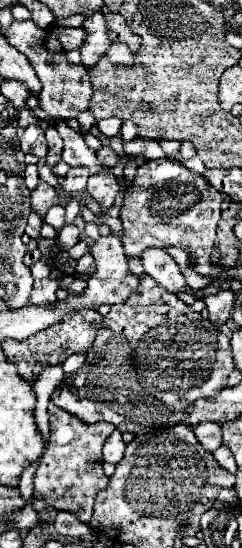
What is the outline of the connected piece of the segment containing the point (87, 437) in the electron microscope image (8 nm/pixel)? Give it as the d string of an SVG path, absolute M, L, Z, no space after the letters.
M49 403L49 427L49 445L35 471L35 499L43 499L57 511L73 513L81 523L89 523L95 495L109 483L109 477L103 473L101 447L115 427L109 423L89 425L75 415L53 407L53 403Z

